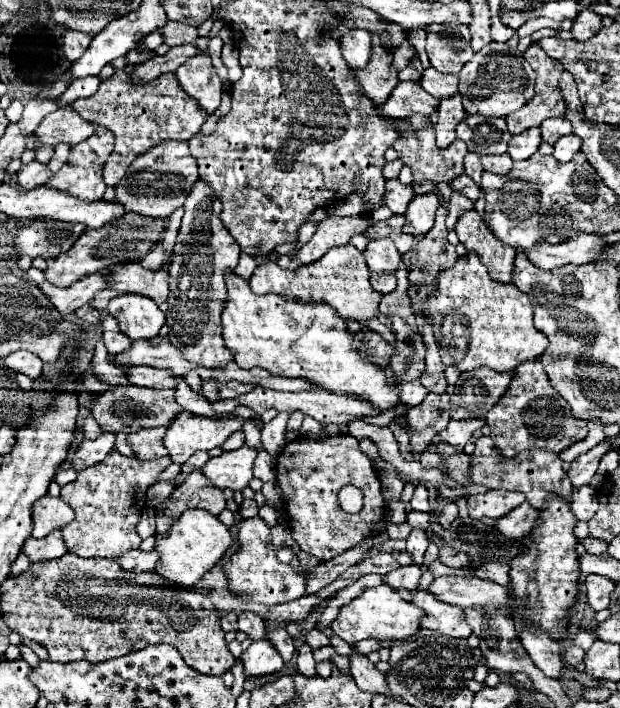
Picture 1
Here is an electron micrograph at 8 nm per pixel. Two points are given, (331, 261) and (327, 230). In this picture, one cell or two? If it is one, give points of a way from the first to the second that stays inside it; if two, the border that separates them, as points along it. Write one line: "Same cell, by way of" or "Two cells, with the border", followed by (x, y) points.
Two cells, with the border (275, 259), (282, 268), (296, 270), (299, 265), (311, 264), (324, 256), (328, 250), (342, 246)

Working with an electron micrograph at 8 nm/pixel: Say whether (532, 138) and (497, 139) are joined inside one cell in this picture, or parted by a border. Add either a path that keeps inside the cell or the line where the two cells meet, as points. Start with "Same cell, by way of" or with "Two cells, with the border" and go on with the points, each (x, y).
Two cells, with the border (507, 153), (509, 143), (513, 135)

